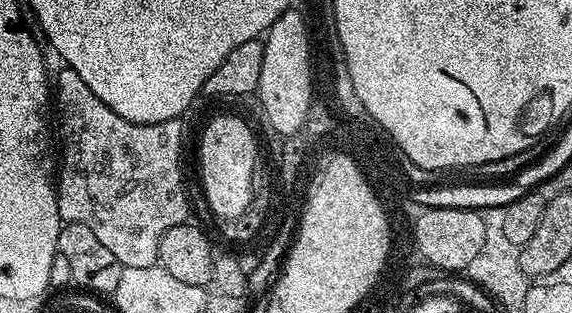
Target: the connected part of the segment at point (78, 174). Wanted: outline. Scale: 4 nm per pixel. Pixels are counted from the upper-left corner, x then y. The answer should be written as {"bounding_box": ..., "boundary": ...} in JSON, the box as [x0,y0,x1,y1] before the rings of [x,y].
{"bounding_box":[53,67,188,269],"boundary":[[[66,67],[60,68],[59,74],[53,77],[53,105],[59,108],[59,125],[63,128],[63,157],[61,153],[61,164],[57,169],[57,196],[59,198],[59,220],[66,223],[85,223],[85,227],[89,227],[89,231],[93,231],[93,235],[97,235],[97,240],[105,246],[108,251],[123,264],[124,269],[129,267],[149,267],[156,264],[159,260],[159,248],[161,247],[161,239],[165,239],[165,233],[184,224],[188,220],[187,217],[187,189],[183,186],[183,121],[176,119],[166,121],[165,123],[153,123],[152,125],[142,125],[141,123],[129,123],[129,119],[121,119],[121,115],[117,115],[117,111],[113,111],[109,107],[105,107],[105,103],[101,103],[101,99],[97,99],[97,95],[93,95],[93,91],[89,91],[85,79],[81,79],[81,75],[77,75],[77,71]]]}

